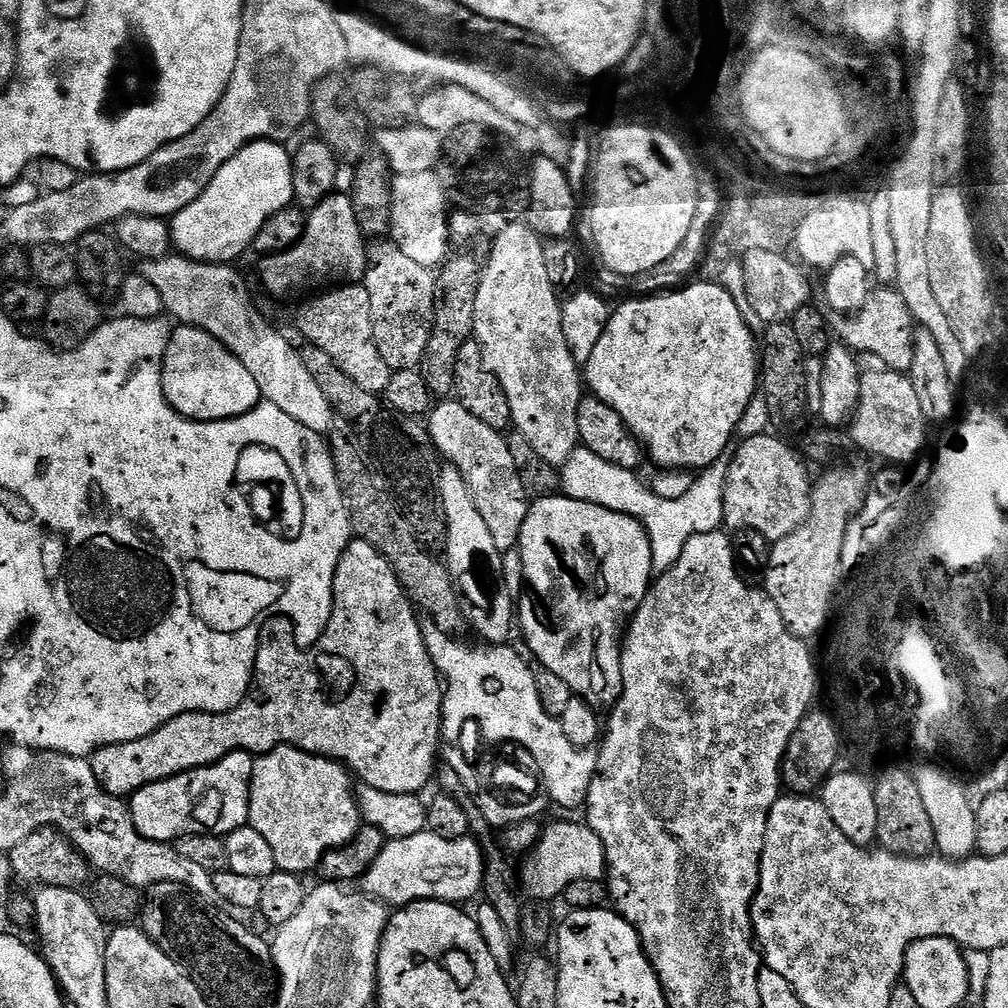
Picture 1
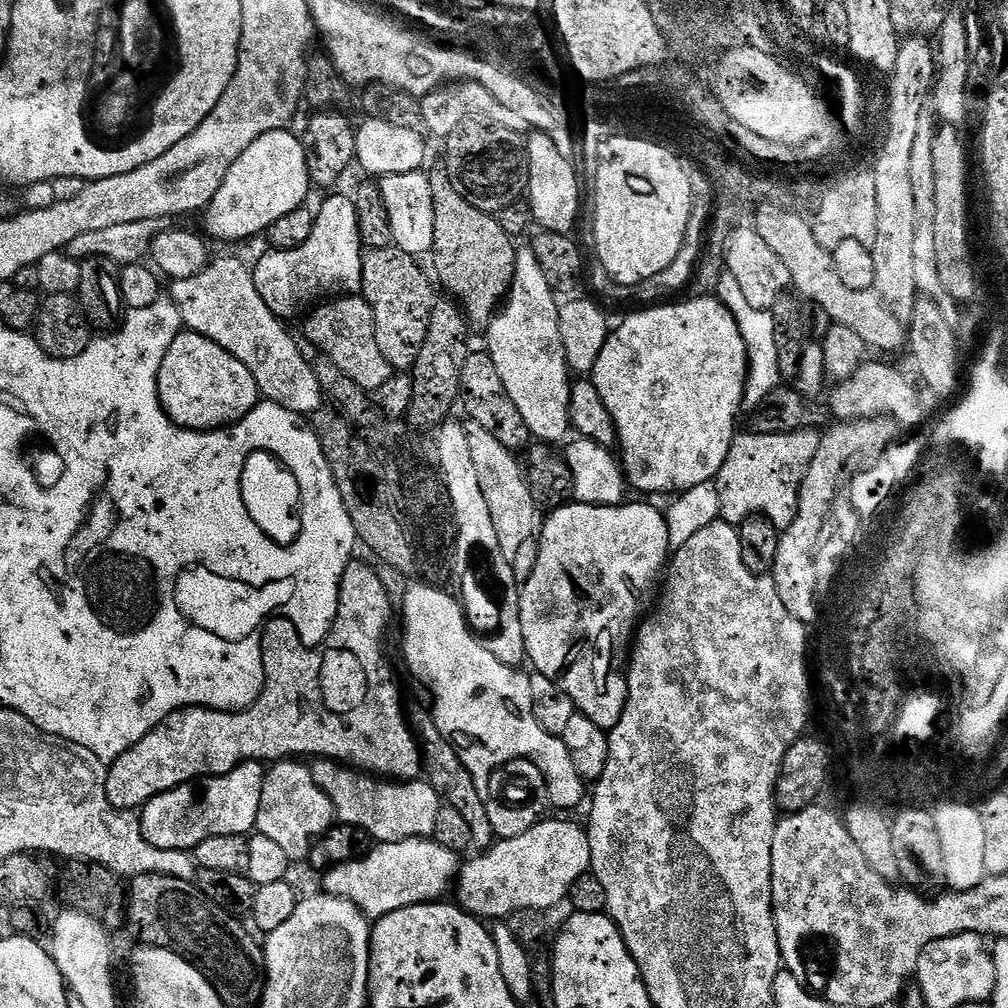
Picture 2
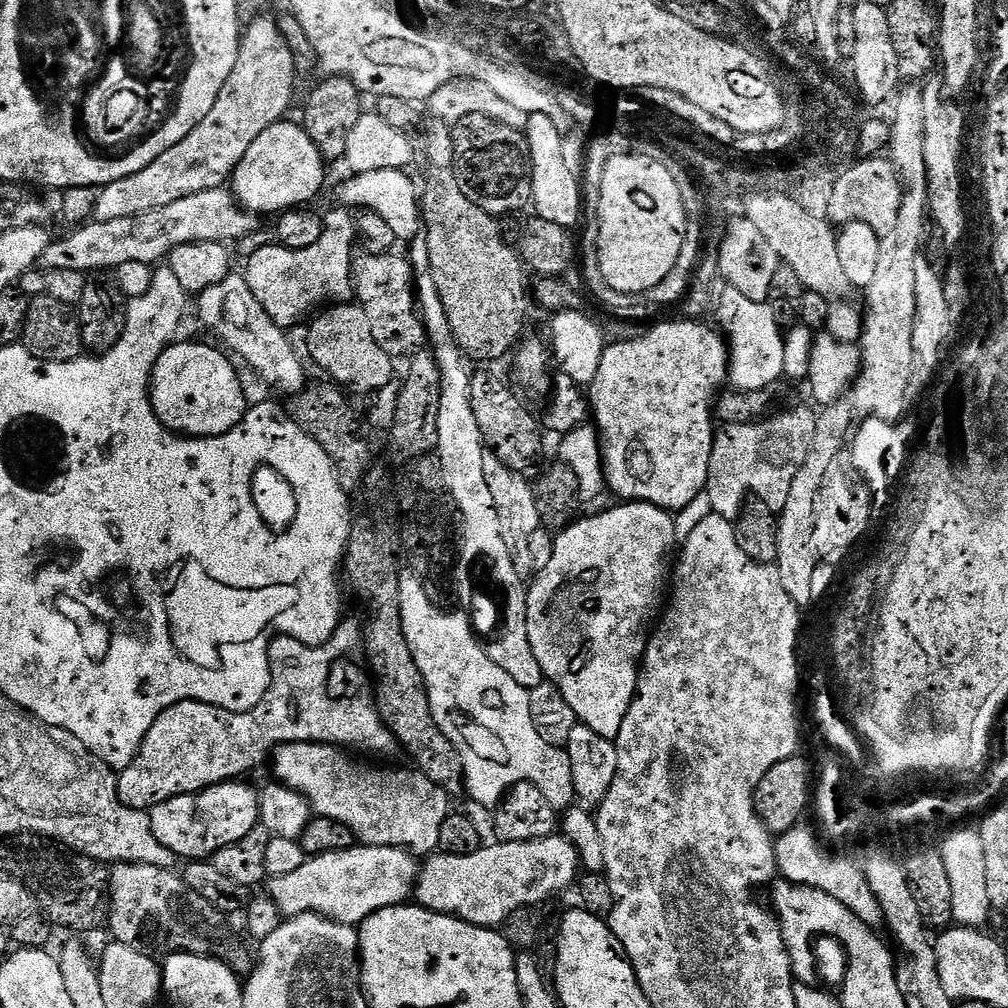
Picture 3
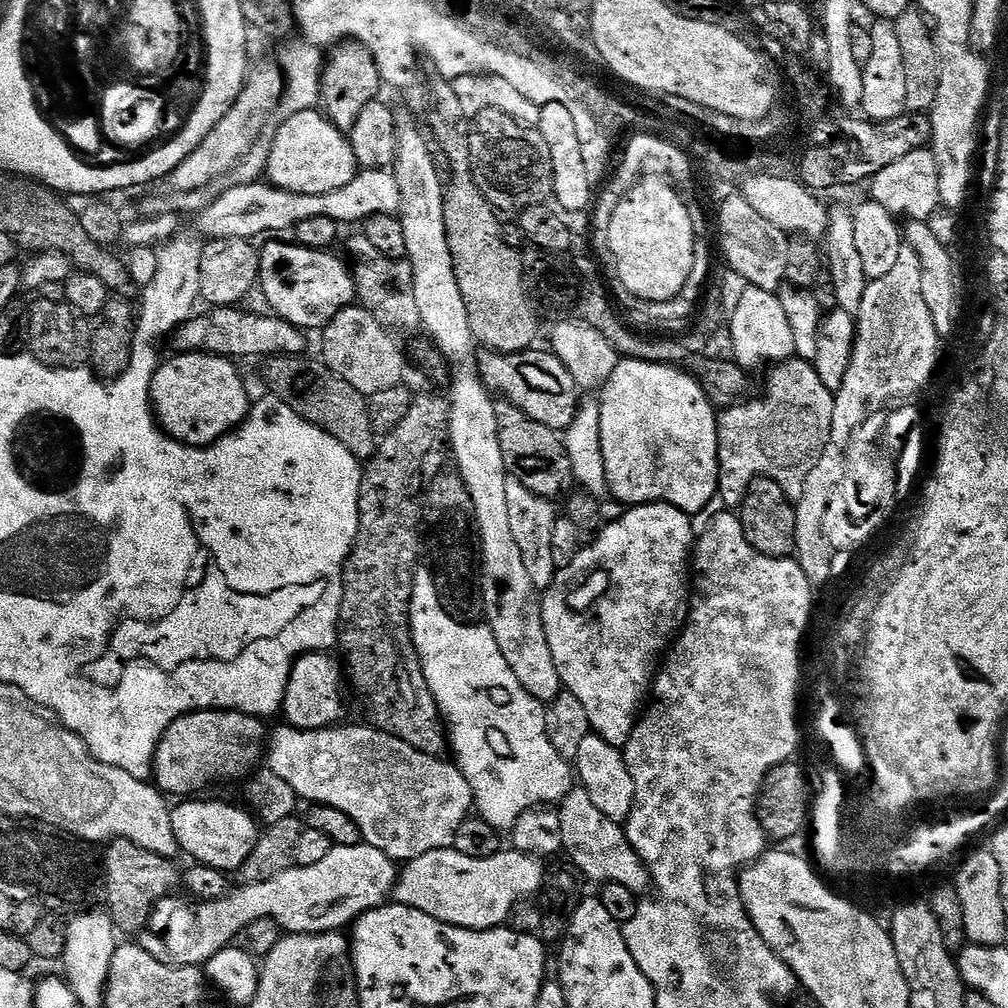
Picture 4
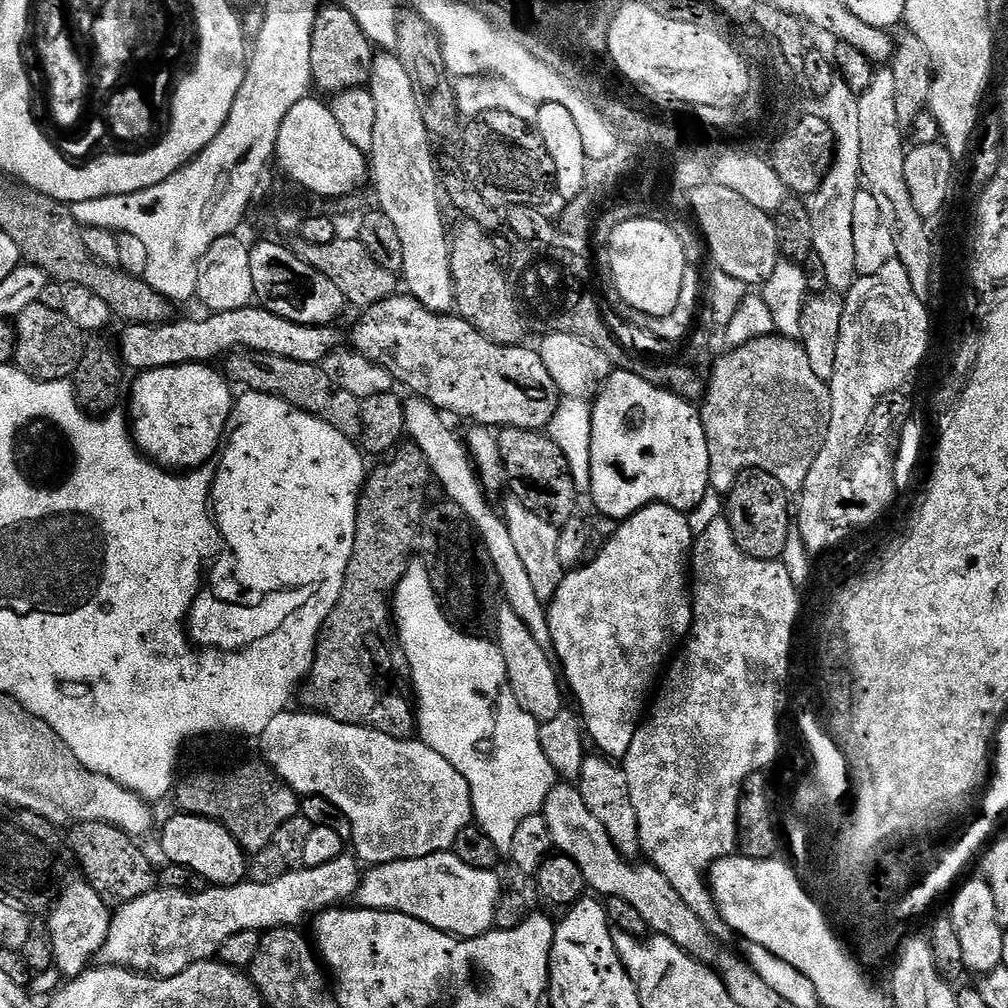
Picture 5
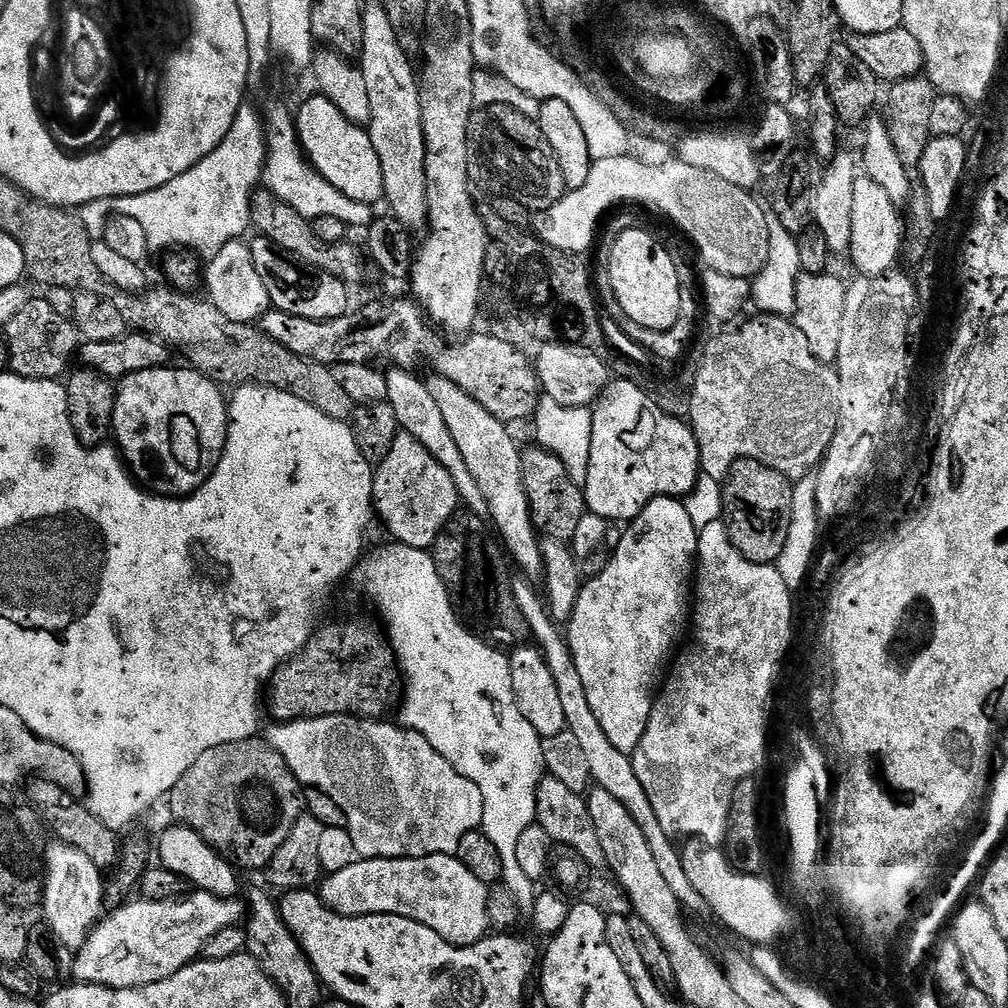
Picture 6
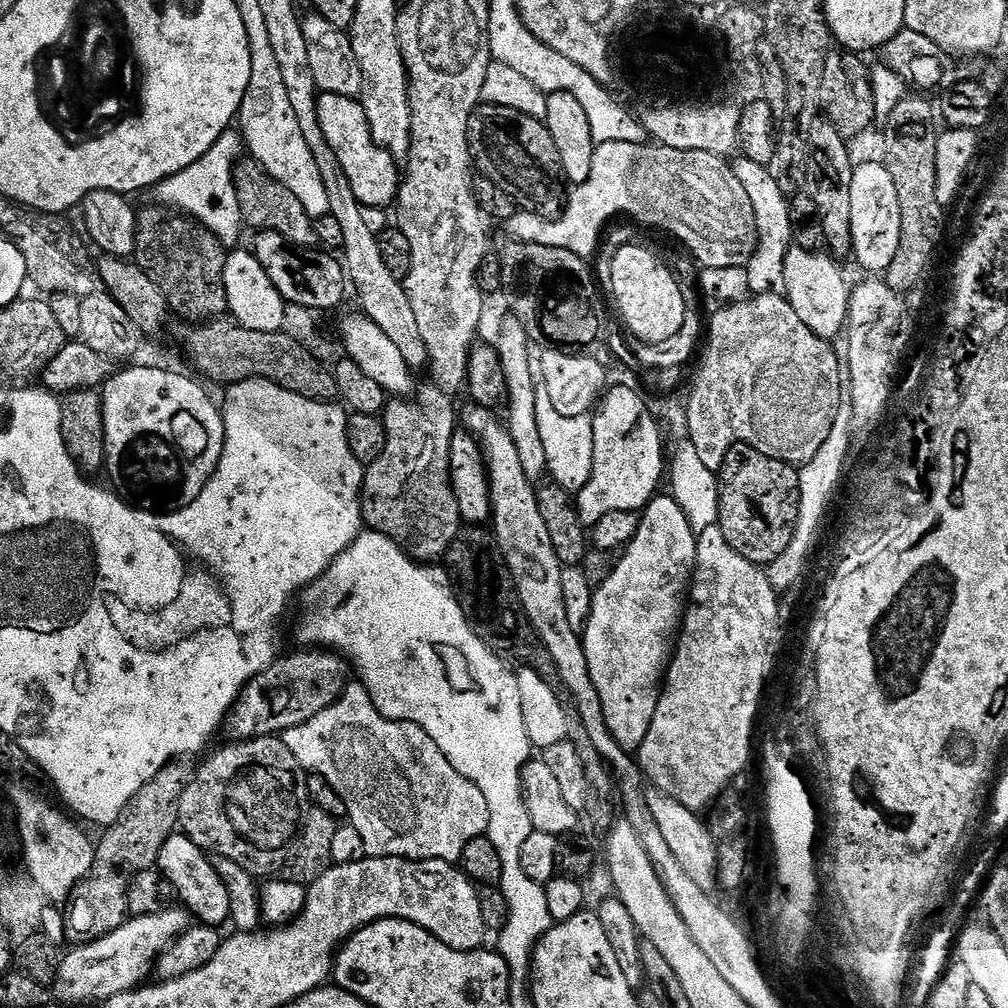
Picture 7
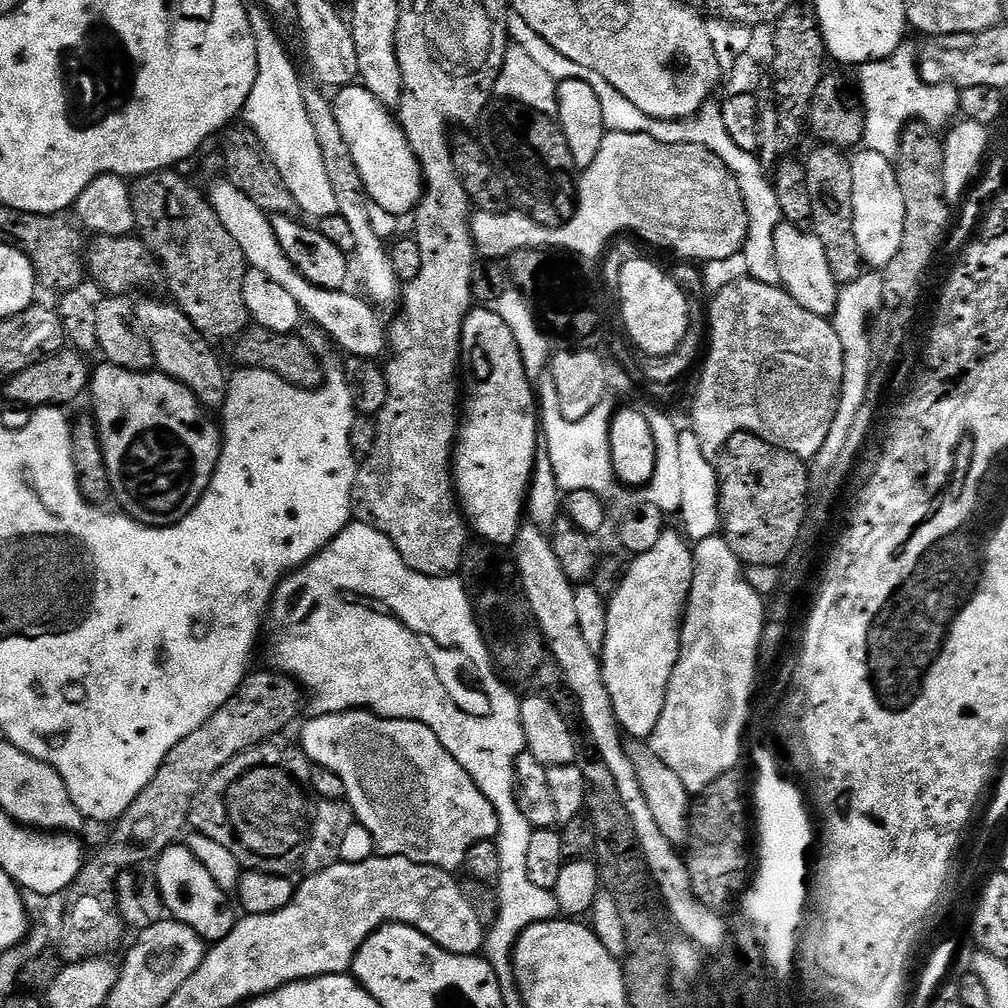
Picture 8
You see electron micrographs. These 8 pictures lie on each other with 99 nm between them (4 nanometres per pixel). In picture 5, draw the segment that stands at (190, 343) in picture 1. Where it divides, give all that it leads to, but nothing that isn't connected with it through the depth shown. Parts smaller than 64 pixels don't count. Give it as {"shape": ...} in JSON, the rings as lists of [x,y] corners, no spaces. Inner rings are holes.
{"shape":[[[183,364],[135,377],[130,431],[137,448],[152,463],[169,470],[191,470],[201,468],[220,451],[234,395],[229,381],[212,368],[208,364]]]}

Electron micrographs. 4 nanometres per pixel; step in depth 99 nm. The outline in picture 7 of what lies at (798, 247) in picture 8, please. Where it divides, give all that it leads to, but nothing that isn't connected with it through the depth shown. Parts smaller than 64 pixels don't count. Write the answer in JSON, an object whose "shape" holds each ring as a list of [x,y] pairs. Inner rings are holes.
{"shape":[[[792,246],[785,256],[787,300],[794,306],[798,318],[802,318],[802,322],[806,322],[806,326],[810,326],[810,330],[814,330],[814,334],[818,334],[829,342],[835,341],[835,336],[840,331],[841,335],[849,323],[849,308],[844,304],[844,291],[850,288],[850,284],[849,281],[844,280],[839,266],[841,265],[831,255],[819,256],[818,253],[811,252],[808,248],[798,248],[798,246]]]}

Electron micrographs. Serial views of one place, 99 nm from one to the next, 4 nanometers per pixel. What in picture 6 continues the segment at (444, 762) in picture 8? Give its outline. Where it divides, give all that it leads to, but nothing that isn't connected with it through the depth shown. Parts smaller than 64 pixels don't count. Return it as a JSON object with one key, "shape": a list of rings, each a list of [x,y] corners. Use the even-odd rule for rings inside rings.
{"shape":[[[323,716],[313,720],[289,720],[273,723],[273,728],[266,733],[266,739],[270,746],[278,750],[278,754],[282,754],[282,758],[286,758],[286,766],[290,766],[294,778],[298,778],[300,785],[330,794],[330,798],[334,798],[334,802],[342,806],[342,814],[346,814],[348,819],[348,833],[350,838],[354,838],[357,857],[366,860],[413,860],[423,856],[451,856],[458,850],[458,842],[462,842],[463,836],[477,831],[482,825],[482,790],[478,790],[478,786],[474,786],[470,778],[458,774],[458,770],[454,770],[454,766],[450,766],[450,762],[446,762],[446,758],[442,758],[442,754],[438,754],[438,750],[434,750],[434,746],[430,746],[426,738],[422,738],[422,734],[413,732],[411,728],[405,728],[399,723],[387,724],[388,722],[384,718],[369,720],[362,716]]]}

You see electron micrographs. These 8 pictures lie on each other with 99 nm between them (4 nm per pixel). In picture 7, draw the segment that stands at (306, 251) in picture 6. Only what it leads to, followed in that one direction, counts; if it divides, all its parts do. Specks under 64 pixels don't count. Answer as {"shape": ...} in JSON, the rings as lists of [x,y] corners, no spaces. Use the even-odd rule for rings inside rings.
{"shape":[[[253,158],[241,159],[236,165],[234,182],[242,218],[249,229],[252,227],[260,228],[256,230],[263,230],[265,233],[277,232],[287,238],[290,244],[297,244],[300,248],[314,248],[321,243],[317,225],[302,202],[298,202],[298,198],[294,198],[294,194],[290,194],[286,186],[279,184],[259,161]]]}

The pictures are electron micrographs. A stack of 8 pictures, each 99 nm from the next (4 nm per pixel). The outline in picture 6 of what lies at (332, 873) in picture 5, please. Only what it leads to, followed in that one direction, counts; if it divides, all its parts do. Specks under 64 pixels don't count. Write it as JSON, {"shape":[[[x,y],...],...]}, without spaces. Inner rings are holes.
{"shape":[[[199,890],[191,894],[189,900],[136,898],[113,907],[112,913],[109,911],[93,928],[88,941],[75,949],[73,977],[81,984],[101,984],[107,988],[137,988],[162,982],[193,963],[218,930],[237,927],[245,919],[243,899],[212,896]]]}

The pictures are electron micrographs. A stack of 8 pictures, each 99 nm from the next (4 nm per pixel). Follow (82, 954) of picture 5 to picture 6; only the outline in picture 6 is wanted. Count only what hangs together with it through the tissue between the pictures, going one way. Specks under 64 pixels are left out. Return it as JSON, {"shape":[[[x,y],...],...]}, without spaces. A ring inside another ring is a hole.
{"shape":[[[52,842],[44,853],[44,871],[43,919],[52,929],[52,934],[61,949],[80,948],[88,941],[93,928],[100,923],[106,908],[106,880],[102,875],[102,869],[94,866],[94,862],[90,862],[90,858],[82,854],[82,850],[69,844]]]}

